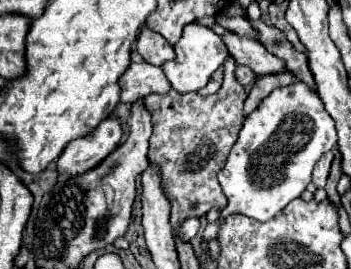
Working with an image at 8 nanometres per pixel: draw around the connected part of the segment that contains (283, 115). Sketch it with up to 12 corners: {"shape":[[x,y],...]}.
{"shape":[[307,84],[245,118],[221,217],[269,222],[305,192],[335,122]]}

